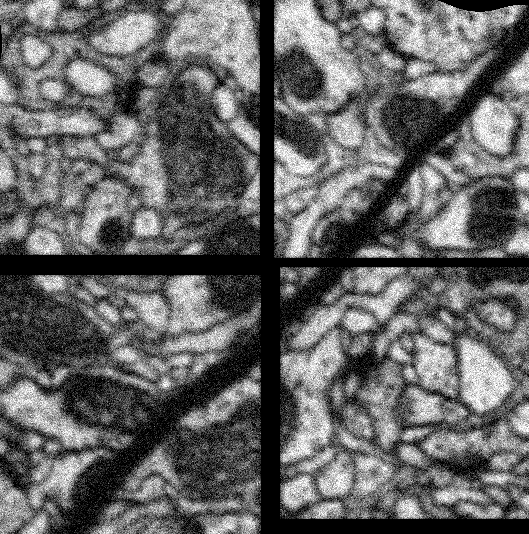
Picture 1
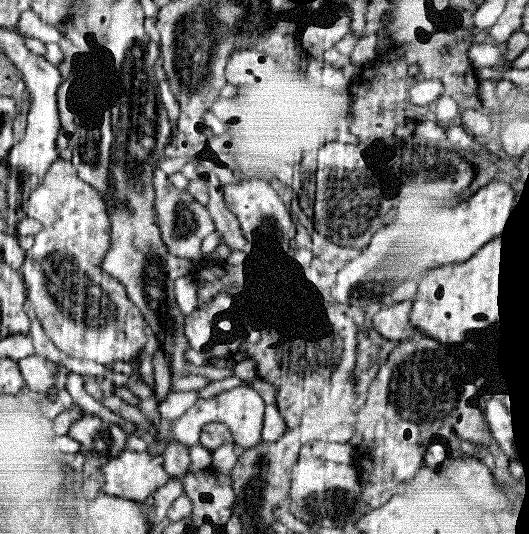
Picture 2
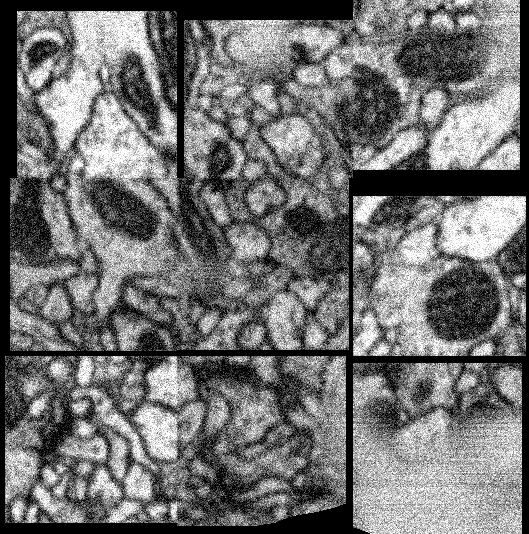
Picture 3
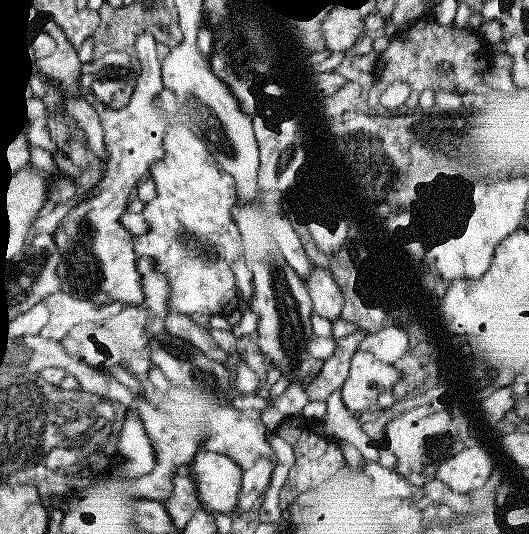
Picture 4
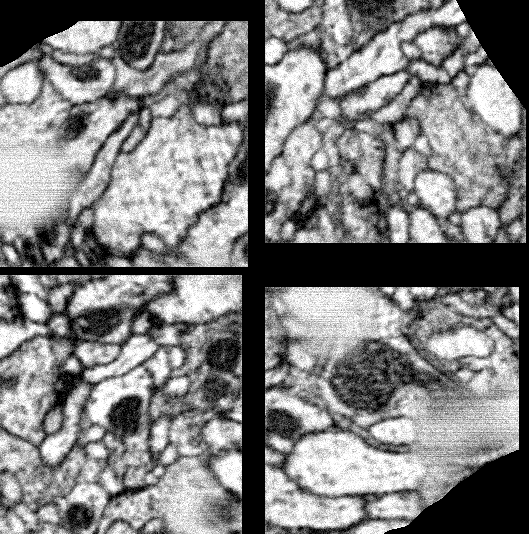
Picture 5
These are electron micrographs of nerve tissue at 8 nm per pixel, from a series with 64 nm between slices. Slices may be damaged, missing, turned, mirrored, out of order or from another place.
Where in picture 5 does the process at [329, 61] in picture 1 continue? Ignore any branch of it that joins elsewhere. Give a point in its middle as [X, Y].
[281, 502]

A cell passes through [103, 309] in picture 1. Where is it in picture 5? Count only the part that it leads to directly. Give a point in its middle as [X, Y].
[410, 163]

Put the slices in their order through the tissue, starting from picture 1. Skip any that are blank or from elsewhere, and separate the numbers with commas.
1, 2, 3, 4, 5

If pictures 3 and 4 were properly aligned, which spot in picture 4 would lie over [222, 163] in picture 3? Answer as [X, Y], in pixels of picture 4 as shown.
[290, 157]

